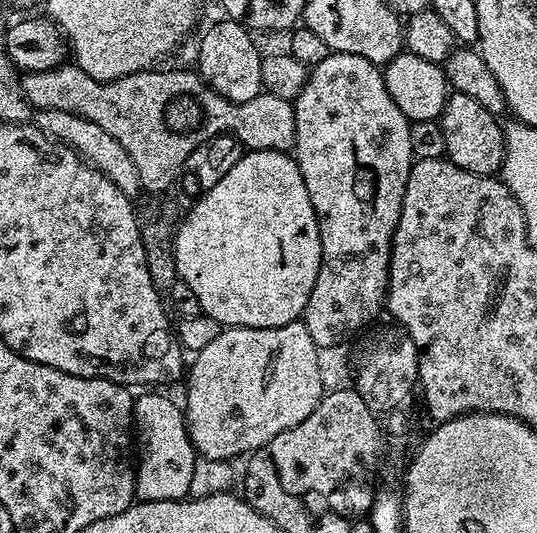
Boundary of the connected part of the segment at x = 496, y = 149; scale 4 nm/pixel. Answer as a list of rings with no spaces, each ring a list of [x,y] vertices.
[[[453,92],[445,102],[439,123],[443,130],[445,156],[455,166],[471,170],[471,174],[497,176],[505,160],[505,129],[502,121],[489,113],[487,106],[479,106],[475,98]]]

